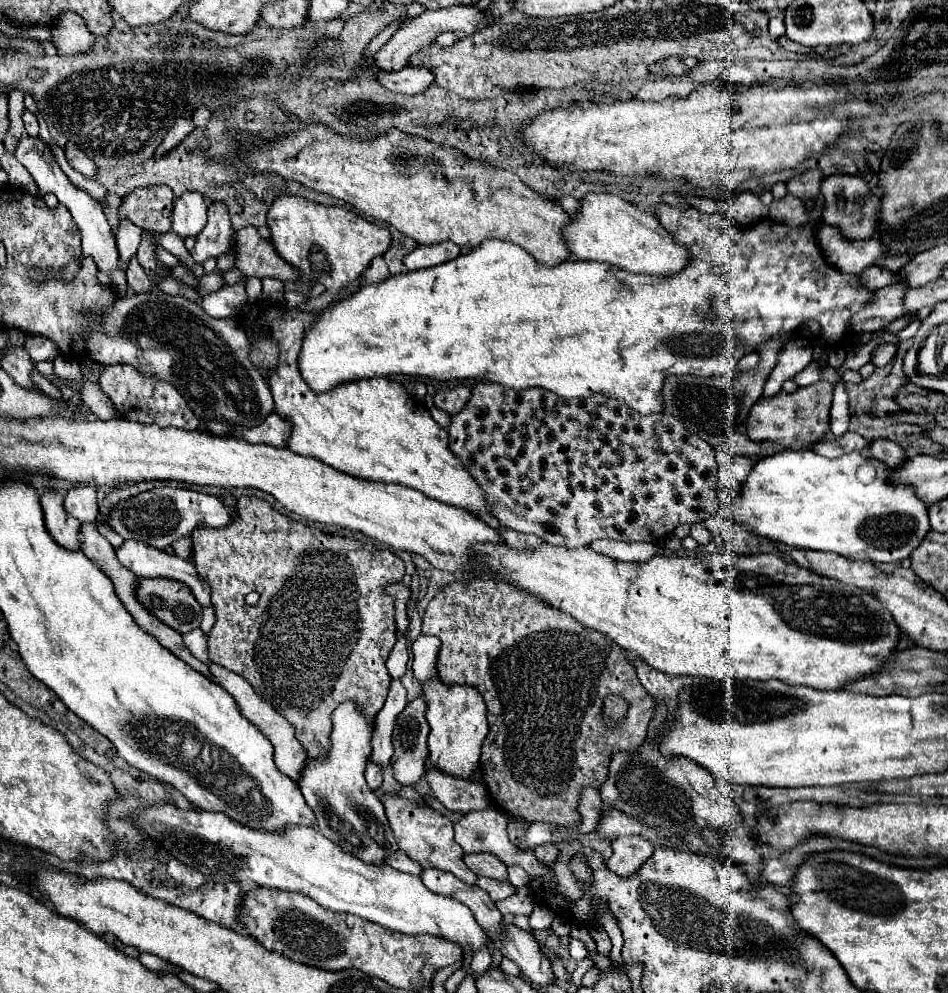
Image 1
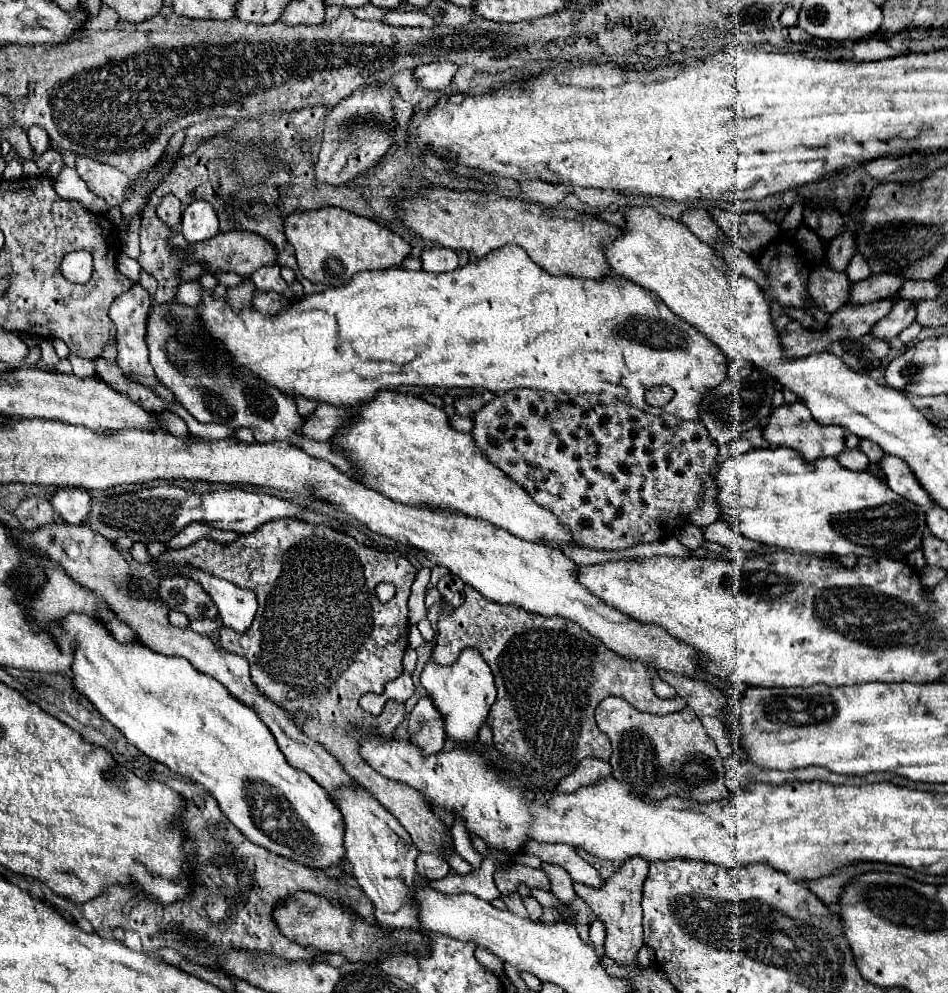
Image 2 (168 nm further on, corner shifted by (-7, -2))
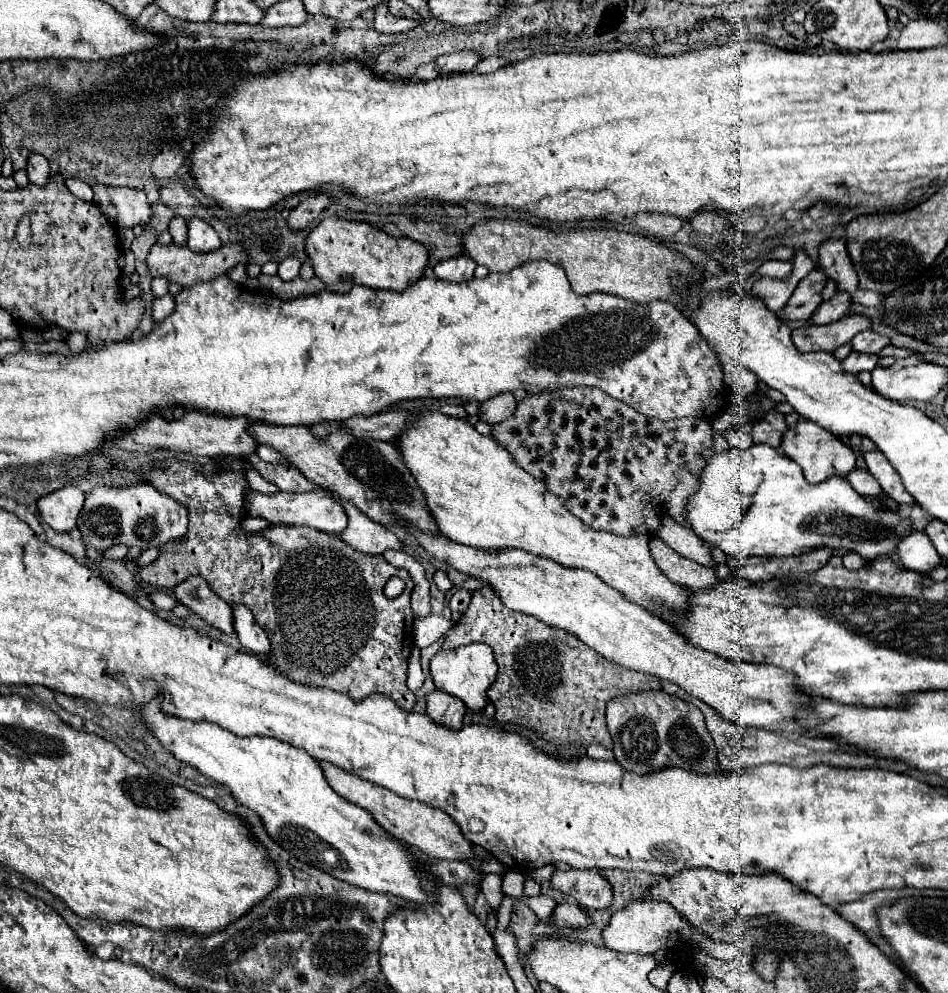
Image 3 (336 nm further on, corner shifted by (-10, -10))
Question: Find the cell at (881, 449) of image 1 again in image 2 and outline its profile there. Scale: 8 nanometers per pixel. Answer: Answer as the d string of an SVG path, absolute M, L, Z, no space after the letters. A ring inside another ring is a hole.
M860 440L860 448L870 458L870 462L874 462L874 464L878 464L884 458L882 448L876 442L872 442L872 440Z

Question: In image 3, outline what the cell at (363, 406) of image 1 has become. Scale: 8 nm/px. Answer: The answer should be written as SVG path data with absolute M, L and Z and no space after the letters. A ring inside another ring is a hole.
M441 412L423 414L419 418L419 426L415 430L407 430L407 438L399 438L395 442L403 450L403 458L407 468L415 474L415 480L419 482L421 490L427 494L427 506L431 508L433 518L439 522L441 532L451 538L453 542L481 548L487 552L499 552L507 548L525 550L543 558L551 558L557 564L565 568L583 568L597 574L603 582L609 586L619 588L621 594L625 594L631 602L647 608L649 612L661 608L669 608L677 616L683 614L689 606L689 588L683 588L675 582L671 582L655 564L651 552L649 552L649 534L611 534L605 530L595 530L587 524L583 524L577 516L573 516L565 508L565 500L557 494L549 492L545 488L545 482L525 472L511 452L503 448L493 436L479 434L473 424L469 424L463 418L445 416Z

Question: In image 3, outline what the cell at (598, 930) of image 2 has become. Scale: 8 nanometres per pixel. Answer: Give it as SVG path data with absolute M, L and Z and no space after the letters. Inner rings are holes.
M631 900L625 908L617 910L611 916L611 922L603 930L603 940L607 948L615 952L637 952L637 954L653 954L659 948L673 946L679 940L691 942L699 948L703 948L707 954L719 960L731 960L735 958L737 948L731 942L715 942L701 934L697 928L693 928L669 902L657 902L657 900Z

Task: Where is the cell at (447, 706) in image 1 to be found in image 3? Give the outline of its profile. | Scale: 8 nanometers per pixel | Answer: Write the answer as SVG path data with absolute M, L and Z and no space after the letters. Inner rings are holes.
M467 644L453 650L439 650L431 658L431 676L437 690L449 690L449 694L457 694L471 712L479 712L487 704L487 688L497 676L497 662L487 644Z

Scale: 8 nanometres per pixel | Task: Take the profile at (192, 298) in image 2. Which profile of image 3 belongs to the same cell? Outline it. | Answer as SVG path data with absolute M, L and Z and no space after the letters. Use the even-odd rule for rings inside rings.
M165 294L161 298L155 298L153 306L151 306L151 316L155 322L161 322L163 318L167 318L171 312L175 310L175 304L173 304L173 296L171 294Z

